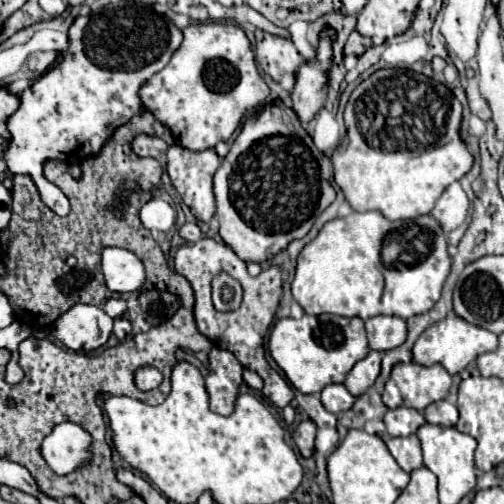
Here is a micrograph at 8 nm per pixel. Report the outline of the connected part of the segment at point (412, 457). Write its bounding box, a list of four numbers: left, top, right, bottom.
[388,434,422,472]

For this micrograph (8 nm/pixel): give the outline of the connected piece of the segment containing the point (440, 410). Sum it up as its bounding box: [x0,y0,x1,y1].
[424,400,458,426]

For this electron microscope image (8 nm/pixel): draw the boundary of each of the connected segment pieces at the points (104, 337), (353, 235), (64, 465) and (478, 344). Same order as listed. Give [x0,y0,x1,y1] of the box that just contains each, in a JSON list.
[[54,304,112,352],[291,212,448,320],[42,422,90,474],[412,314,498,376]]

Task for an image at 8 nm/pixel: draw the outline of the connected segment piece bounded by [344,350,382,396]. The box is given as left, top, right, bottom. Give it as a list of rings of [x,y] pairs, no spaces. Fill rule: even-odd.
[[[372,350],[366,358],[354,364],[354,368],[348,372],[344,380],[344,386],[352,396],[364,394],[364,390],[368,390],[374,384],[374,380],[380,374],[380,362],[382,362],[382,354]]]

